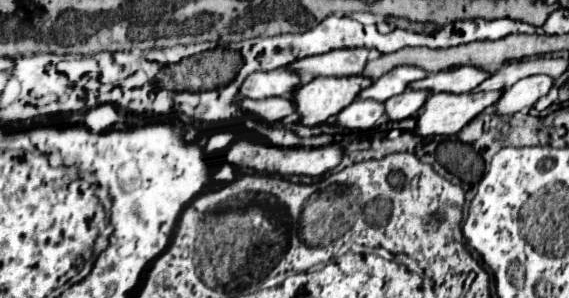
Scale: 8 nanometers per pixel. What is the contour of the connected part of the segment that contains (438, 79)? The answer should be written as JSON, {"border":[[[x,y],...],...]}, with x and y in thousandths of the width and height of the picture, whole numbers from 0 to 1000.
{"border":[[[794,225],[773,245],[756,245],[752,258],[717,285],[717,299],[742,299],[742,305],[759,305],[759,312],[773,312],[773,305],[822,312],[837,285],[844,285],[854,258],[861,258],[861,245],[840,225]]]}

